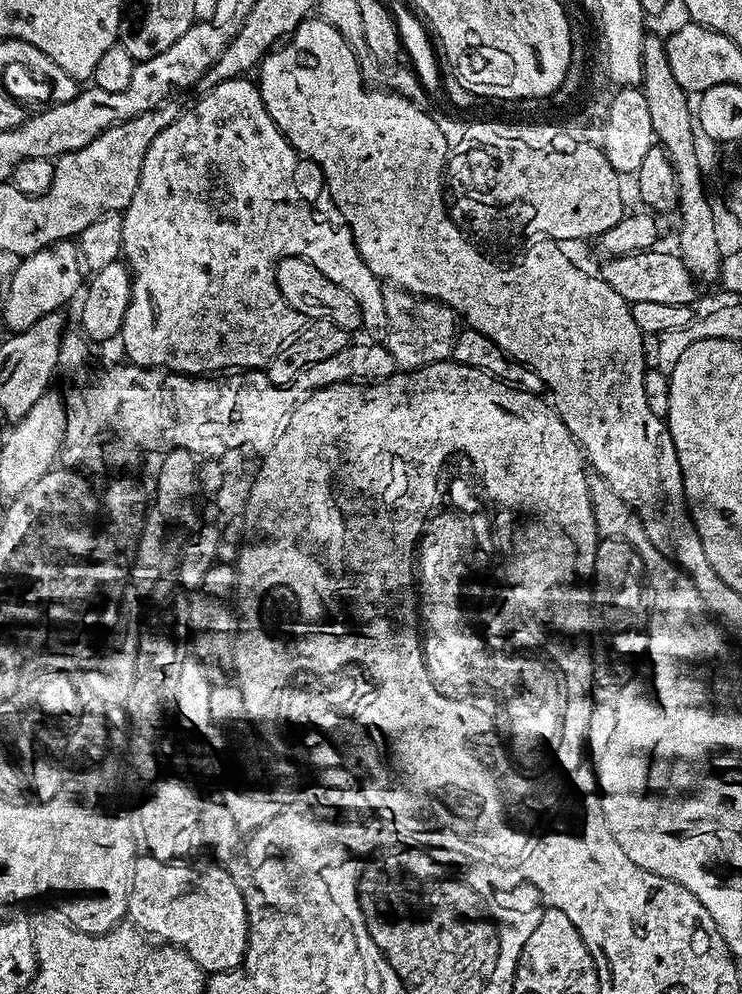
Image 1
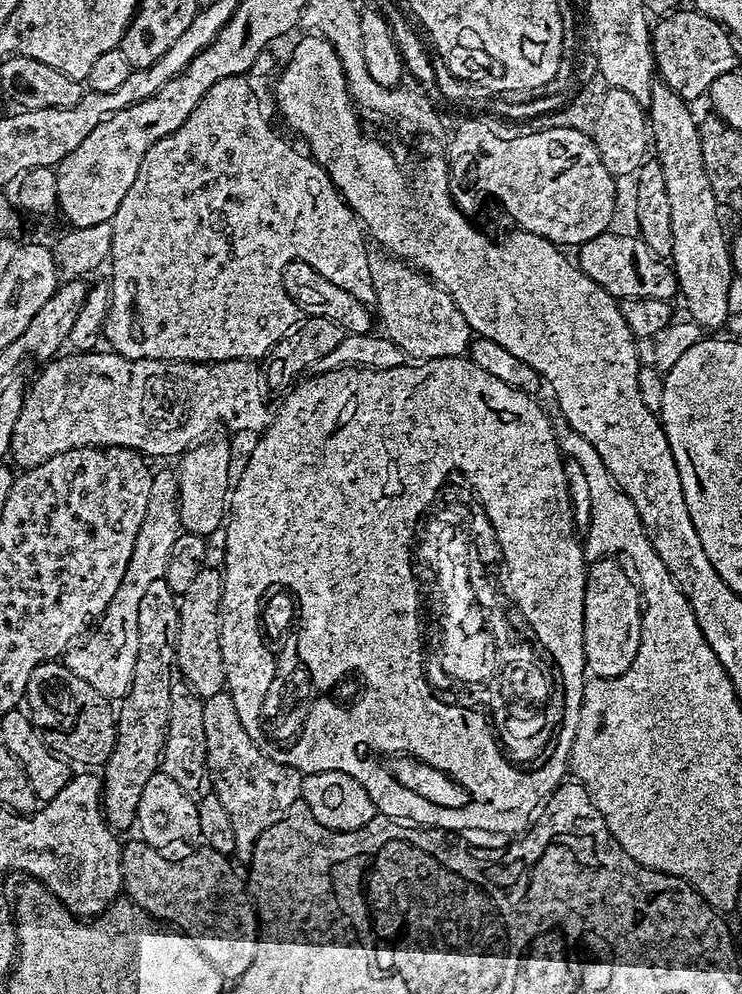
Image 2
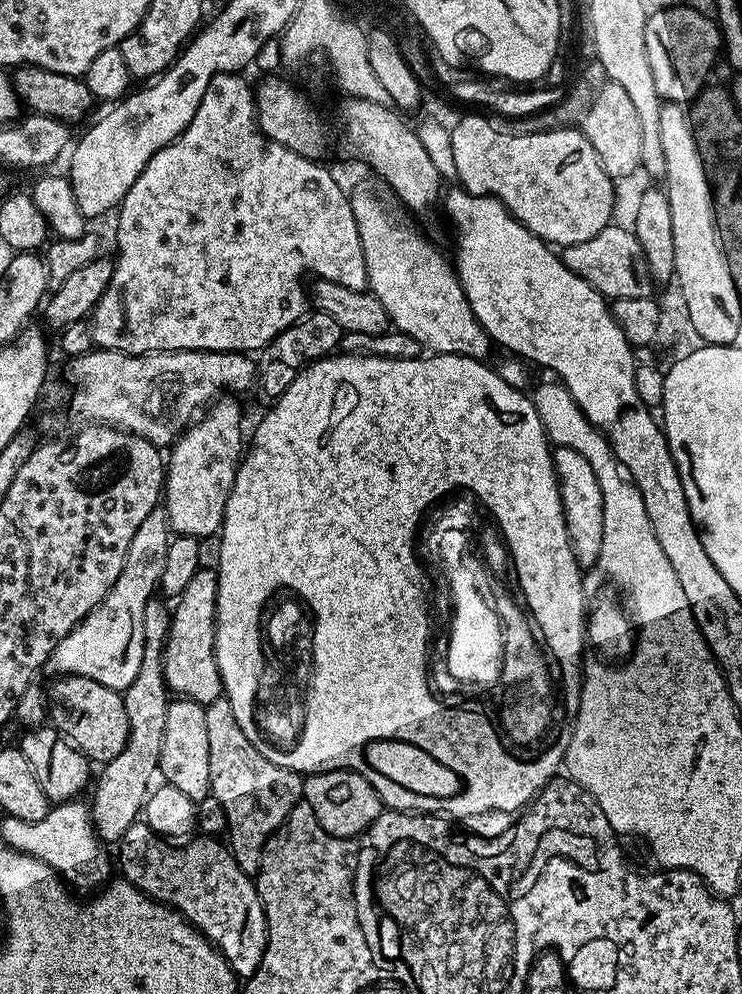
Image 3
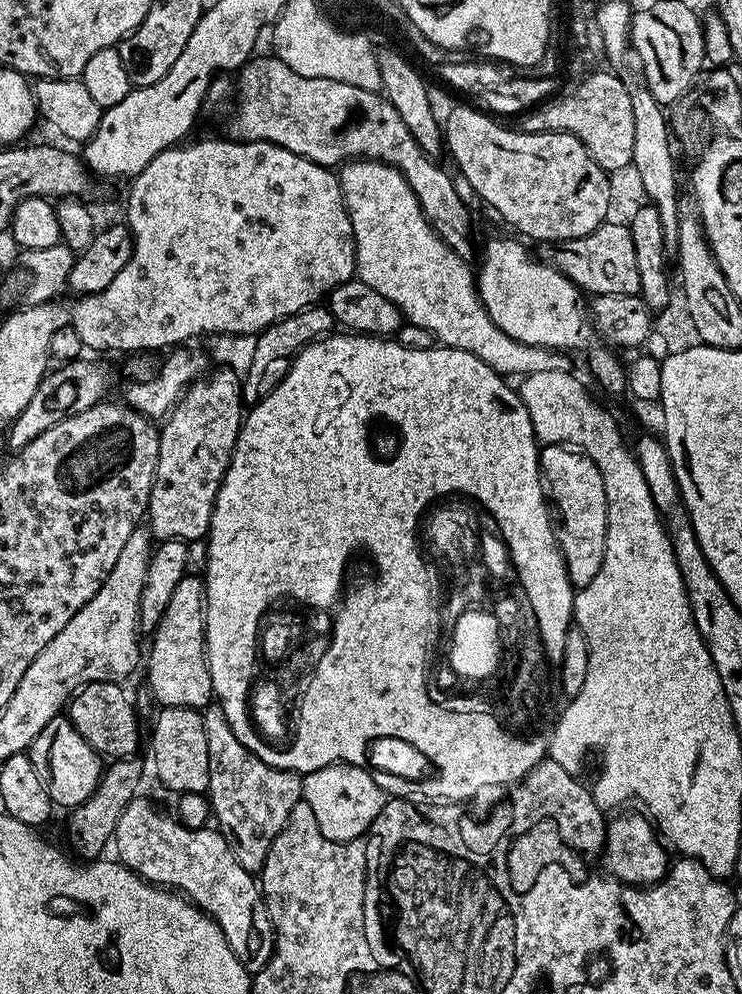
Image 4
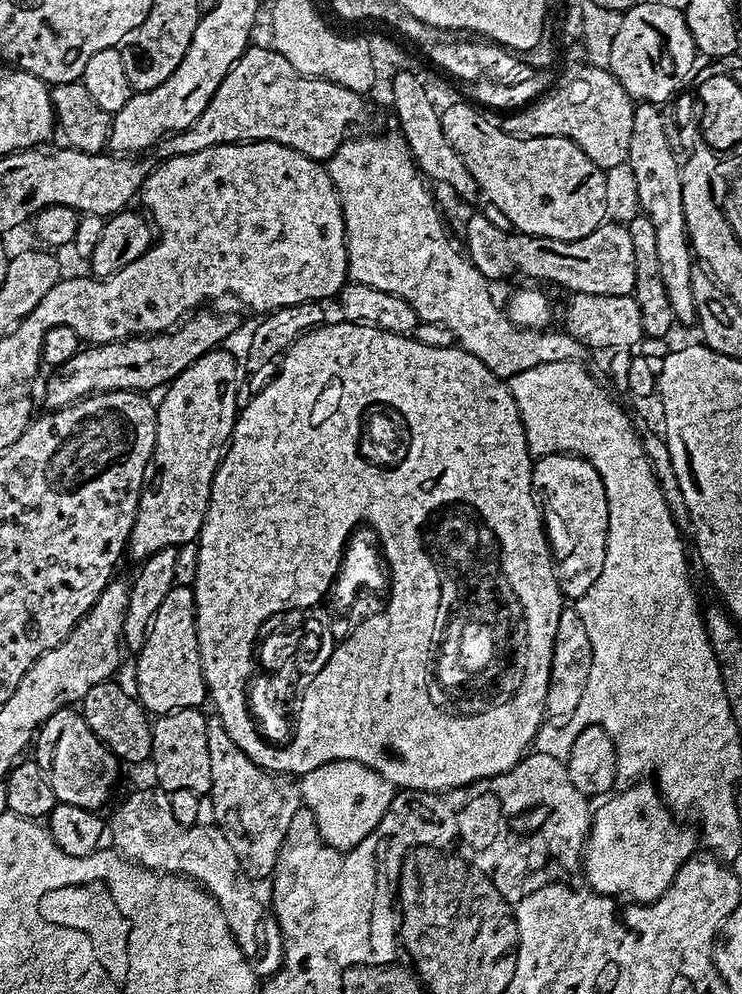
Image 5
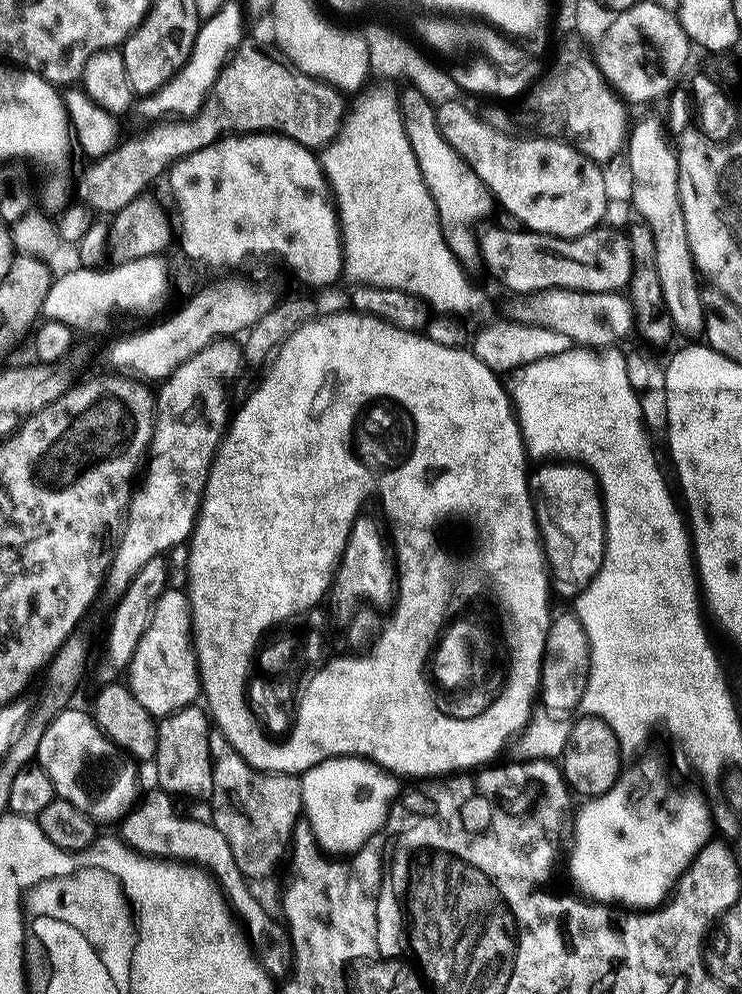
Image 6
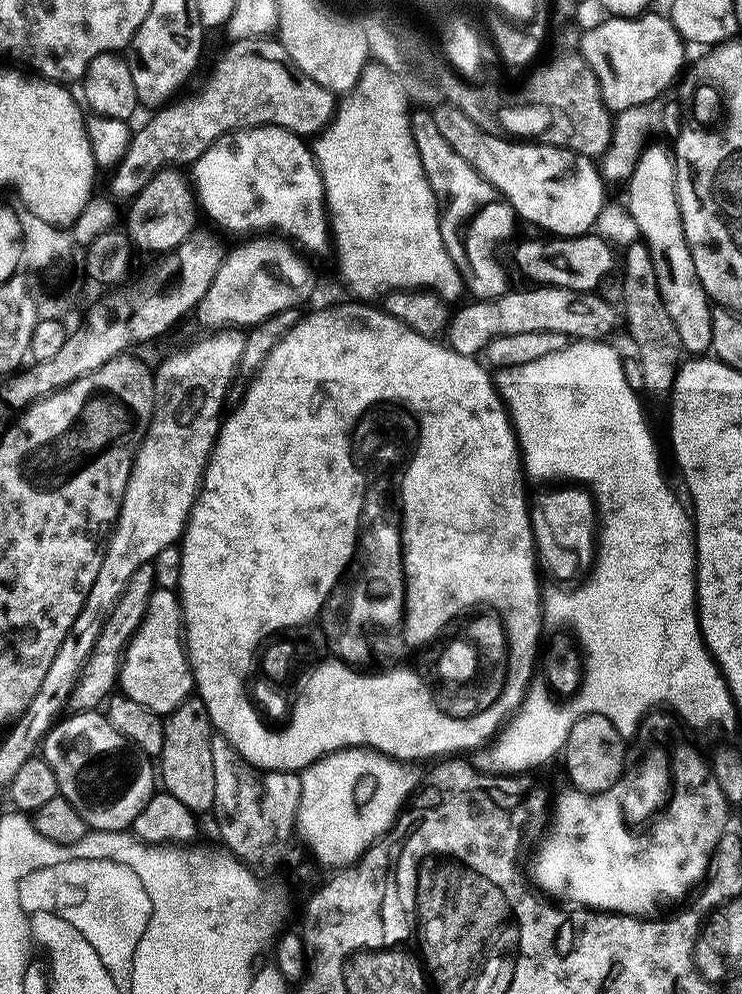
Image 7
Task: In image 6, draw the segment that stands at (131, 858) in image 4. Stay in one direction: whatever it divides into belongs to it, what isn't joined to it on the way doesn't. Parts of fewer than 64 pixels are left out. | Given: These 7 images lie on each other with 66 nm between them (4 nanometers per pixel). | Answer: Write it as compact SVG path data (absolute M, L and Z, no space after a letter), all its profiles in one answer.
M163 790L155 791L148 797L145 795L132 811L119 821L119 839L145 857L193 862L208 869L215 877L224 876L225 880L232 884L231 903L236 906L241 904L244 907L244 920L248 923L246 932L258 953L260 967L273 978L287 977L290 972L290 937L285 925L279 919L272 920L271 914L264 912L263 906L256 904L255 898L248 893L249 885L241 880L241 874L234 862L234 854L230 854L226 838L222 838L222 834L211 822L204 821L203 824L200 820L179 816L176 813L177 801Z

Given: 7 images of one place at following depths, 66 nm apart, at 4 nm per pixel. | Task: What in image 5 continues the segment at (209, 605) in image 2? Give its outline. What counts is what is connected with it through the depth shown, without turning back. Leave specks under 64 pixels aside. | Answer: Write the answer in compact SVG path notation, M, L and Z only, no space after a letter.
M176 585L170 594L166 594L162 606L158 606L158 614L148 630L148 637L135 656L134 692L149 713L163 714L183 708L200 708L205 703L206 689L196 633L196 599L191 587Z

